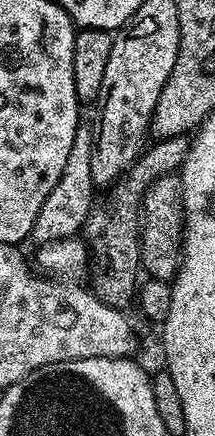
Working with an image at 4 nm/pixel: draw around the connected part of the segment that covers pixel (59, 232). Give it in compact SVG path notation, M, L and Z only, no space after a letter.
M80 124L73 137L72 149L68 154L64 171L57 180L56 188L48 192L48 200L44 200L44 208L40 208L40 216L36 216L34 233L32 235L35 243L58 242L61 238L75 237L82 229L84 222L90 214L95 203L94 193L96 187L94 177L91 174L91 160L96 145L93 129L90 130L86 124Z

